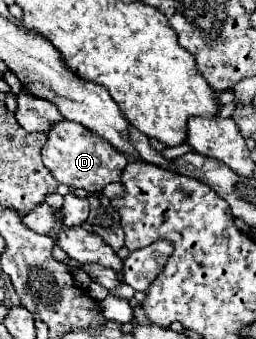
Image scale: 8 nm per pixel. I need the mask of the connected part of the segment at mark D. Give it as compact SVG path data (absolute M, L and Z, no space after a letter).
M58 121L46 131L46 137L42 161L58 179L58 183L64 183L72 189L84 189L88 193L102 193L108 183L122 179L122 169L126 169L128 159L88 129L82 129L82 125L74 121Z

